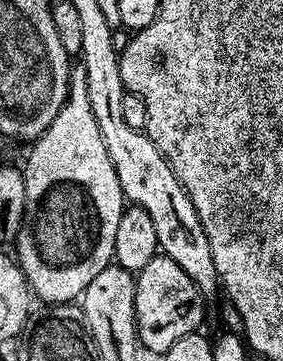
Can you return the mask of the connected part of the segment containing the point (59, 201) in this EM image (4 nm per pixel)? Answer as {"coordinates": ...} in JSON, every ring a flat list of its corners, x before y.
{"coordinates":[[75,65,70,71,70,95,66,97,64,108,29,150,30,155,26,158,26,166,24,165,26,211,16,239,16,259,31,291,37,297,39,294,43,303,70,304,81,299,94,277,111,265,116,244,116,224,120,224,124,209,124,197,116,168,109,158,109,152,104,148,100,128,96,128,92,104,88,104,88,88,82,65]]}

